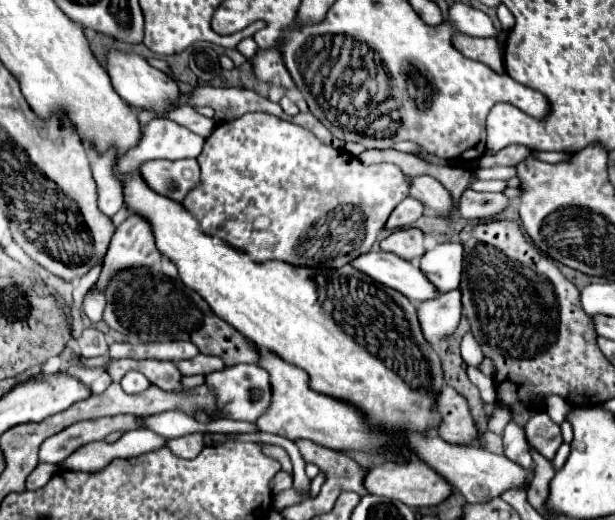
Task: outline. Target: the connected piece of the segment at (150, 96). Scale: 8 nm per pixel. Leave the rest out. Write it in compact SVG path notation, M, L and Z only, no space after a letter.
M106 49L106 71L112 79L114 91L132 107L144 111L156 111L156 113L166 113L172 107L170 105L160 105L160 101L168 101L168 97L176 97L176 81L172 81L166 73L150 67L138 53L130 51L120 51L120 49Z

